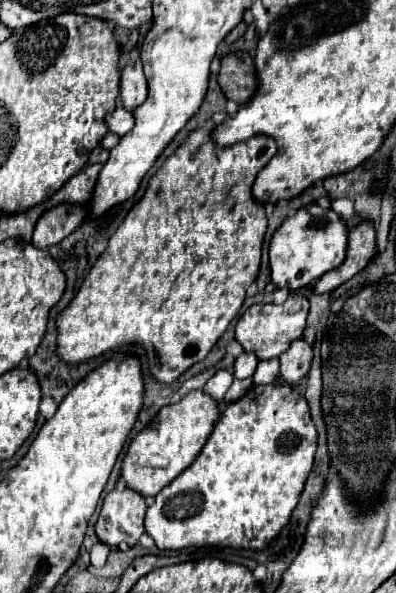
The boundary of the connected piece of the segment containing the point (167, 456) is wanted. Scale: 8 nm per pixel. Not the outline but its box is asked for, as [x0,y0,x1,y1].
[121,390,219,496]

